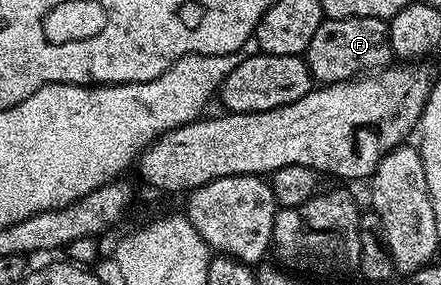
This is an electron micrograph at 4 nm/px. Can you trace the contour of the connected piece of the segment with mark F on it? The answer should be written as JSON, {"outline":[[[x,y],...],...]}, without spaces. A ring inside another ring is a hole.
{"outline":[[[338,18],[324,19],[318,26],[314,38],[310,38],[310,46],[306,53],[308,68],[312,71],[313,81],[321,85],[337,84],[343,80],[354,80],[380,69],[389,67],[394,57],[390,46],[388,21],[378,18]]]}

